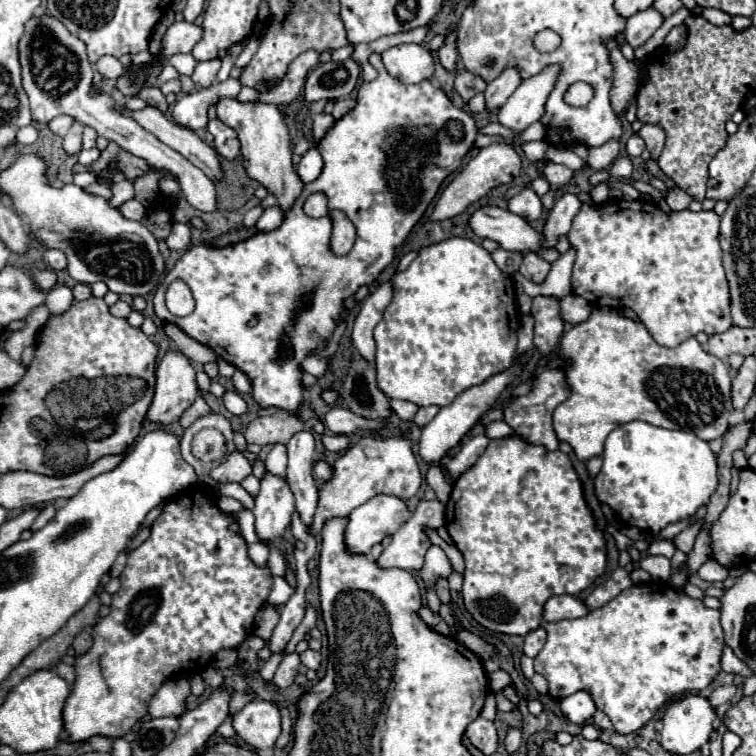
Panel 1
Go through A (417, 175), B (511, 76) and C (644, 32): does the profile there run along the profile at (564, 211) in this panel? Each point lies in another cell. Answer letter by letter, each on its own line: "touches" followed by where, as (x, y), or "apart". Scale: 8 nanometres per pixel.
A: apart
B: apart
C: apart

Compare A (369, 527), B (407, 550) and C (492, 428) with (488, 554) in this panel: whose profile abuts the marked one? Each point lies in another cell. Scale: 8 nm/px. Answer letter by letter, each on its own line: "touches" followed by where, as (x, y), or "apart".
A: apart
B: touches (444, 514)
C: touches (503, 438)

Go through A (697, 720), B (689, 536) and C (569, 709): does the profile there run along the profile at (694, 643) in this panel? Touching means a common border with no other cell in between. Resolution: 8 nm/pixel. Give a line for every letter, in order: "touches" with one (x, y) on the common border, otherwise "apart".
A: touches (681, 698)
B: apart
C: touches (586, 692)

